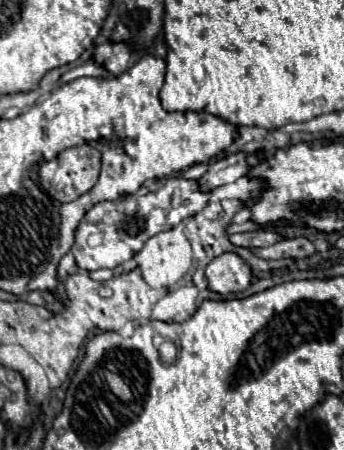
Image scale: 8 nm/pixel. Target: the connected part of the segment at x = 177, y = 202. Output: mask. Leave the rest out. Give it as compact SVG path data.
M169 177L157 181L157 191L145 191L139 189L139 193L125 195L119 199L119 211L115 203L101 203L93 207L81 221L77 233L75 233L75 245L71 247L71 253L77 259L77 265L87 271L95 269L115 269L117 265L129 261L133 255L137 255L145 241L161 231L177 227L183 219L191 217L193 213L199 213L209 201L209 193L199 189L197 181L183 179L183 177Z

